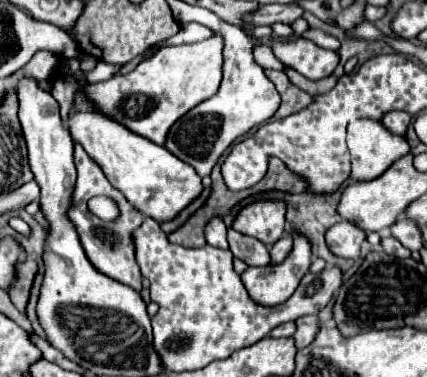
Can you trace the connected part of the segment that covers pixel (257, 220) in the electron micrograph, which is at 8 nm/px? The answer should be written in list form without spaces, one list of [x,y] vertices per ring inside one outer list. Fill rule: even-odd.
[[[256,200],[236,214],[232,228],[266,242],[266,246],[272,246],[286,228],[286,202]]]

